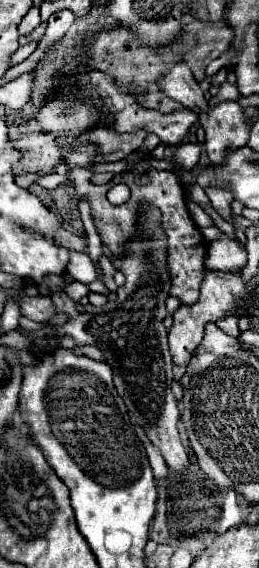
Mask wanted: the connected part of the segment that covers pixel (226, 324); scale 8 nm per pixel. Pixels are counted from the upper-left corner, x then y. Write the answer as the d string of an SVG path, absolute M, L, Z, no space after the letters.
M229 313L229 315L225 315L223 319L217 321L217 325L219 325L227 335L231 335L231 337L239 337L239 327L237 327L237 323L239 323L239 317L235 317L233 313Z

